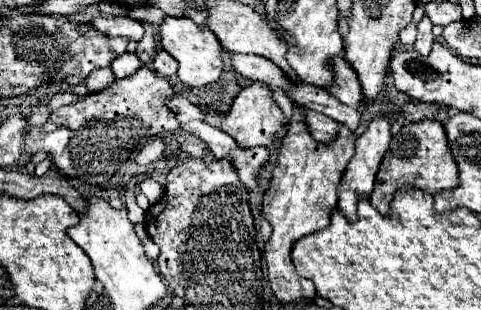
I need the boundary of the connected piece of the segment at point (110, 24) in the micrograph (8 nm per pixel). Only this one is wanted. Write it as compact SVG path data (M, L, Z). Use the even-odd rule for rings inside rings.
M98 16L92 26L96 30L106 34L106 36L123 36L128 40L140 40L142 34L144 34L144 28L140 22L128 18L128 16L112 16L112 18L104 18L104 16Z

